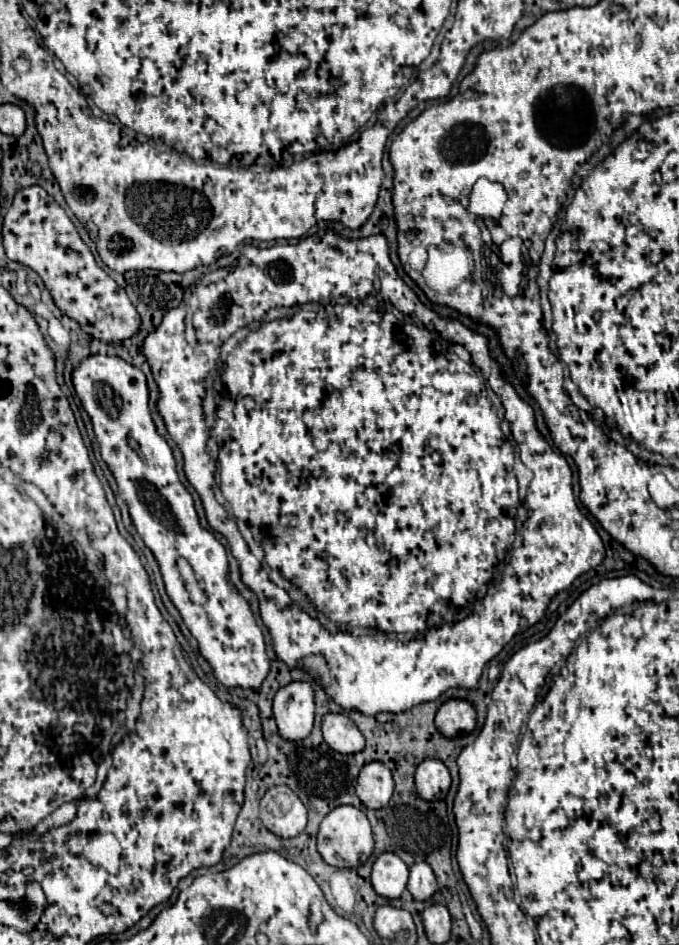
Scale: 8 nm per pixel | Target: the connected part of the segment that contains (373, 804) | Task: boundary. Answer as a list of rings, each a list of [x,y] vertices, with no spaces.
[[[374,761],[362,767],[356,783],[356,795],[368,809],[382,809],[394,793],[392,773],[386,765]]]

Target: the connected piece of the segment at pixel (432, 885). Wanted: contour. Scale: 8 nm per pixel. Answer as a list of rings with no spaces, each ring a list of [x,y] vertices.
[[[414,863],[410,869],[408,891],[412,893],[414,901],[428,901],[436,893],[436,877],[428,863]]]

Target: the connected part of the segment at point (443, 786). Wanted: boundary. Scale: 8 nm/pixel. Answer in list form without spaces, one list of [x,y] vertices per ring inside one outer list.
[[[424,759],[414,775],[416,781],[416,791],[424,801],[440,801],[446,797],[450,789],[450,773],[446,765],[438,759]]]

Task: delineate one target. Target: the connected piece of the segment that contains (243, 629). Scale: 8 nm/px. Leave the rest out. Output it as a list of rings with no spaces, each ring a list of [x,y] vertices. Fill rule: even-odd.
[[[96,353],[96,355],[84,357],[78,363],[78,367],[72,371],[72,383],[74,383],[76,395],[78,395],[80,403],[82,403],[82,407],[86,409],[86,413],[92,419],[94,435],[96,435],[96,439],[100,443],[100,455],[106,461],[108,469],[112,471],[114,479],[116,479],[118,491],[120,491],[122,499],[126,501],[126,505],[130,509],[130,517],[132,517],[132,523],[134,523],[138,535],[142,537],[144,545],[156,557],[160,573],[164,577],[166,593],[168,593],[170,601],[174,603],[174,607],[180,611],[180,615],[182,615],[186,627],[190,629],[190,633],[196,637],[200,655],[208,661],[208,665],[214,671],[214,677],[224,687],[242,687],[242,689],[260,687],[262,681],[266,679],[268,671],[270,671],[270,659],[266,655],[262,631],[260,631],[260,627],[256,625],[256,621],[252,617],[250,605],[230,587],[226,551],[210,531],[200,527],[192,495],[184,489],[184,485],[178,479],[174,455],[172,455],[166,439],[160,437],[156,427],[154,427],[154,421],[150,417],[150,409],[148,409],[148,385],[146,385],[144,373],[138,367],[126,363],[120,357],[110,357],[110,355],[98,355]],[[178,557],[186,557],[188,563],[192,565],[194,575],[198,577],[204,591],[208,593],[206,605],[194,607],[194,603],[190,601],[188,591],[184,587],[184,581],[182,581],[182,577],[178,573],[178,567],[176,567]]]

